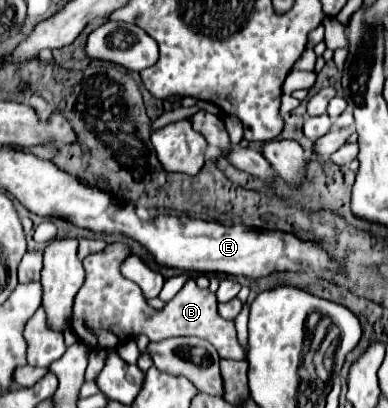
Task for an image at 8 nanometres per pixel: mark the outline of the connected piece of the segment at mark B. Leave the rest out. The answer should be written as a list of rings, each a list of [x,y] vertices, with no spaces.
[[[114,242],[108,244],[102,252],[90,254],[84,258],[86,268],[86,280],[82,288],[78,290],[72,306],[72,330],[84,342],[90,350],[102,350],[102,348],[116,348],[126,338],[136,338],[140,334],[146,334],[150,342],[160,342],[166,338],[192,334],[198,338],[208,340],[220,354],[220,358],[232,358],[232,360],[244,360],[244,348],[238,344],[236,328],[232,320],[220,318],[216,310],[216,296],[208,288],[198,288],[196,282],[190,278],[182,290],[162,308],[154,310],[148,306],[140,288],[132,284],[131,280],[124,278],[120,272],[122,262],[132,254],[128,244]]]

